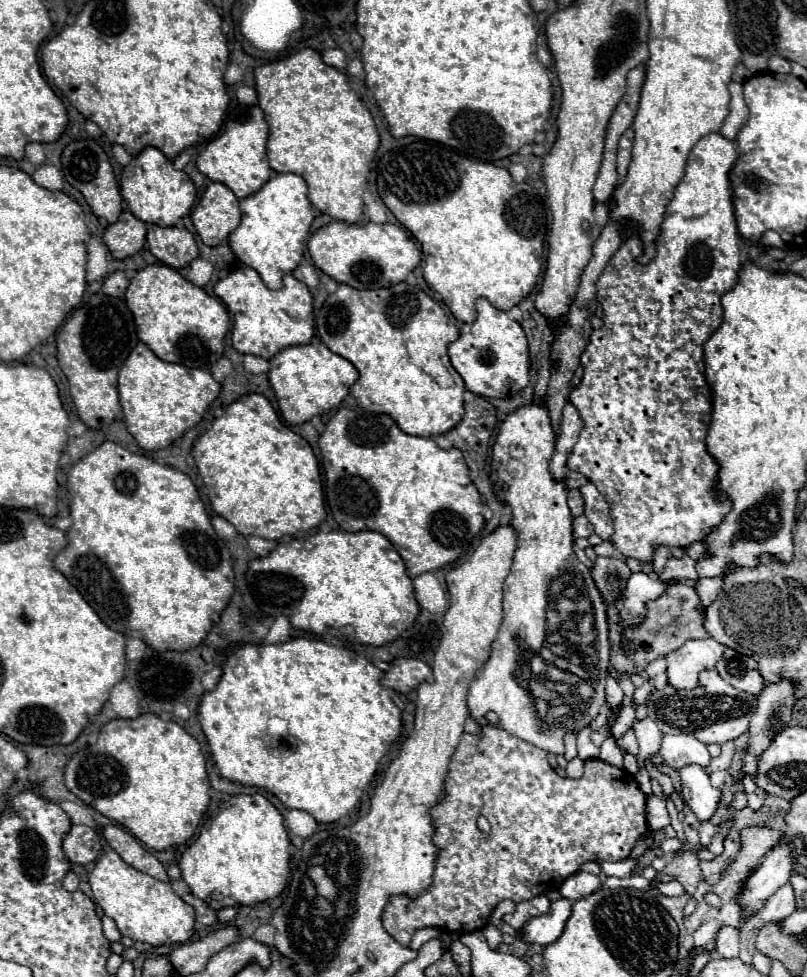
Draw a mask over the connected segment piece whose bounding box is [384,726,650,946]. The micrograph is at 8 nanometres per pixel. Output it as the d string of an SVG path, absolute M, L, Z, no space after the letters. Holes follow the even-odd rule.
M488 726L484 728L482 732L482 738L478 736L470 736L470 734L464 734L452 760L450 760L450 766L448 766L448 772L446 772L446 778L444 778L444 798L430 808L430 816L432 816L432 826L434 826L434 834L432 834L432 844L438 848L438 854L436 854L436 866L434 866L434 876L432 876L432 884L420 892L420 896L416 898L410 898L410 896L390 896L388 898L388 904L384 906L384 928L386 932L398 942L398 944L404 944L404 946L410 946L410 938L414 936L416 930L420 928L438 928L438 930L444 930L448 934L466 934L466 932L476 932L476 930L482 930L488 920L490 920L490 914L492 910L496 908L496 904L504 898L510 898L514 902L522 902L522 900L530 900L538 894L546 894L546 892L552 892L552 890L558 890L562 886L562 882L576 874L580 870L580 866L584 862L590 862L590 860L608 860L608 862L616 862L616 860L624 860L630 856L632 848L642 840L644 834L650 832L648 828L648 822L646 822L646 794L640 790L638 782L634 780L632 774L628 774L626 770L622 768L616 768L612 764L606 764L604 760L600 758L590 758L584 762L584 774L582 778L562 778L546 760L546 752L542 748L536 748L534 744L528 744L508 732L504 732L502 728L494 728L494 726ZM478 816L484 816L488 818L490 822L490 832L482 832L478 830L476 826L476 820Z

